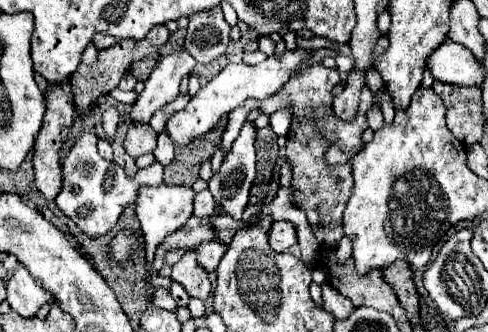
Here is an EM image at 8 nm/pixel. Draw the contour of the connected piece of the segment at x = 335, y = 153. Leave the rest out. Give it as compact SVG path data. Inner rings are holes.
M330 146L330 148L326 150L326 162L328 162L328 164L346 164L346 162L350 162L350 160L352 160L352 154L346 154L346 152L340 150L340 148Z

